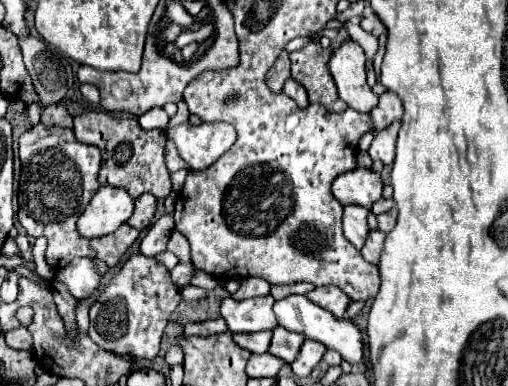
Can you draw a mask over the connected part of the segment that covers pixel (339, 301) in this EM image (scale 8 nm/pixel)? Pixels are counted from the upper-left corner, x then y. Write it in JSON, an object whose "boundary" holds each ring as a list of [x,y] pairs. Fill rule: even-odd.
{"boundary":[[[335,286],[315,288],[313,292],[307,294],[307,298],[311,298],[311,300],[313,300],[315,304],[319,304],[321,308],[329,310],[335,318],[343,318],[345,310],[347,310],[347,306],[349,306],[349,302],[351,302],[351,298],[349,298],[345,292],[341,292],[339,288],[335,288]]]}

